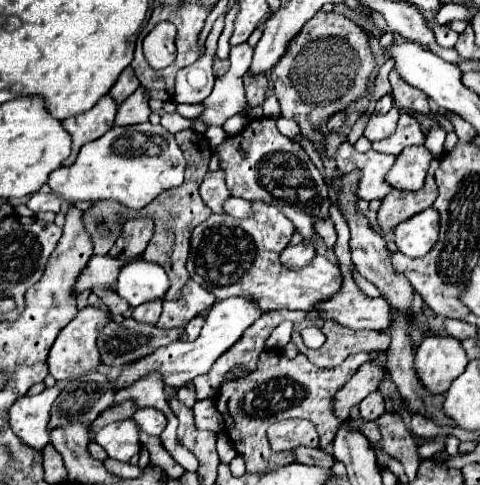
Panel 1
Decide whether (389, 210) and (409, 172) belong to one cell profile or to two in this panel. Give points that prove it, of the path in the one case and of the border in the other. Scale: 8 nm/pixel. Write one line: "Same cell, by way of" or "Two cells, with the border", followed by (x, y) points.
Two cells, with the border (391, 190), (397, 189), (402, 191), (418, 191), (418, 189), (421, 189), (424, 186), (424, 181), (428, 173)

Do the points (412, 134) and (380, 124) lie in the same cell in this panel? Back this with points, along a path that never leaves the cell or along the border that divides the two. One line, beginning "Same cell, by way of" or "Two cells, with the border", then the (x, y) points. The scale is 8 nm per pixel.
Two cells, with the border (372, 142), (382, 140), (383, 138), (388, 137), (388, 135), (394, 133), (401, 113)

